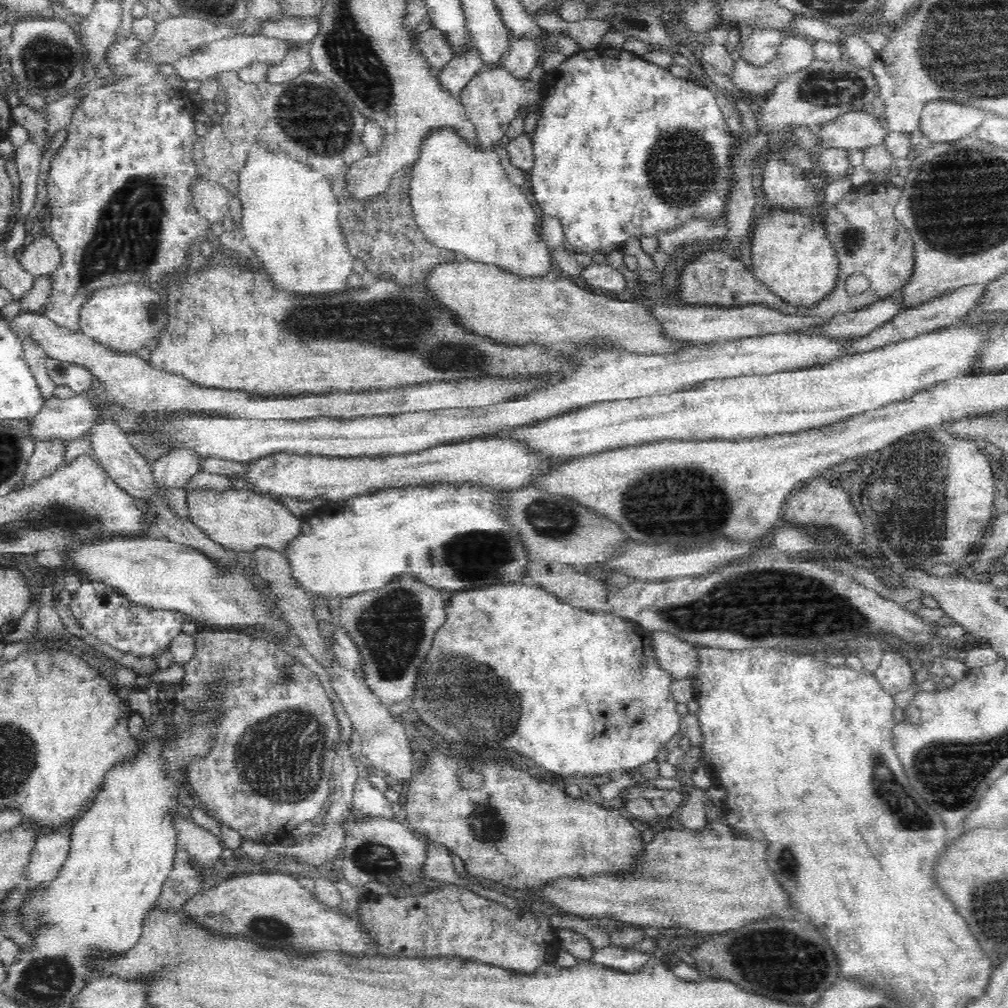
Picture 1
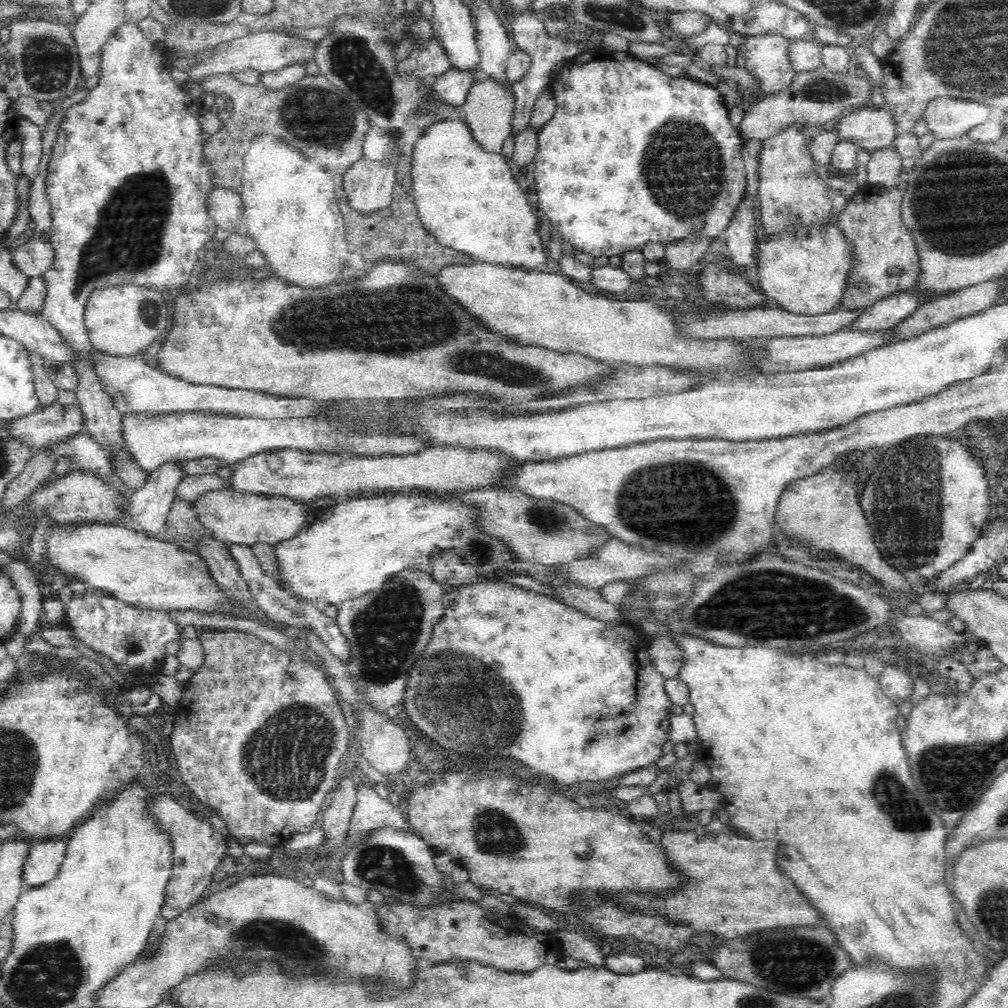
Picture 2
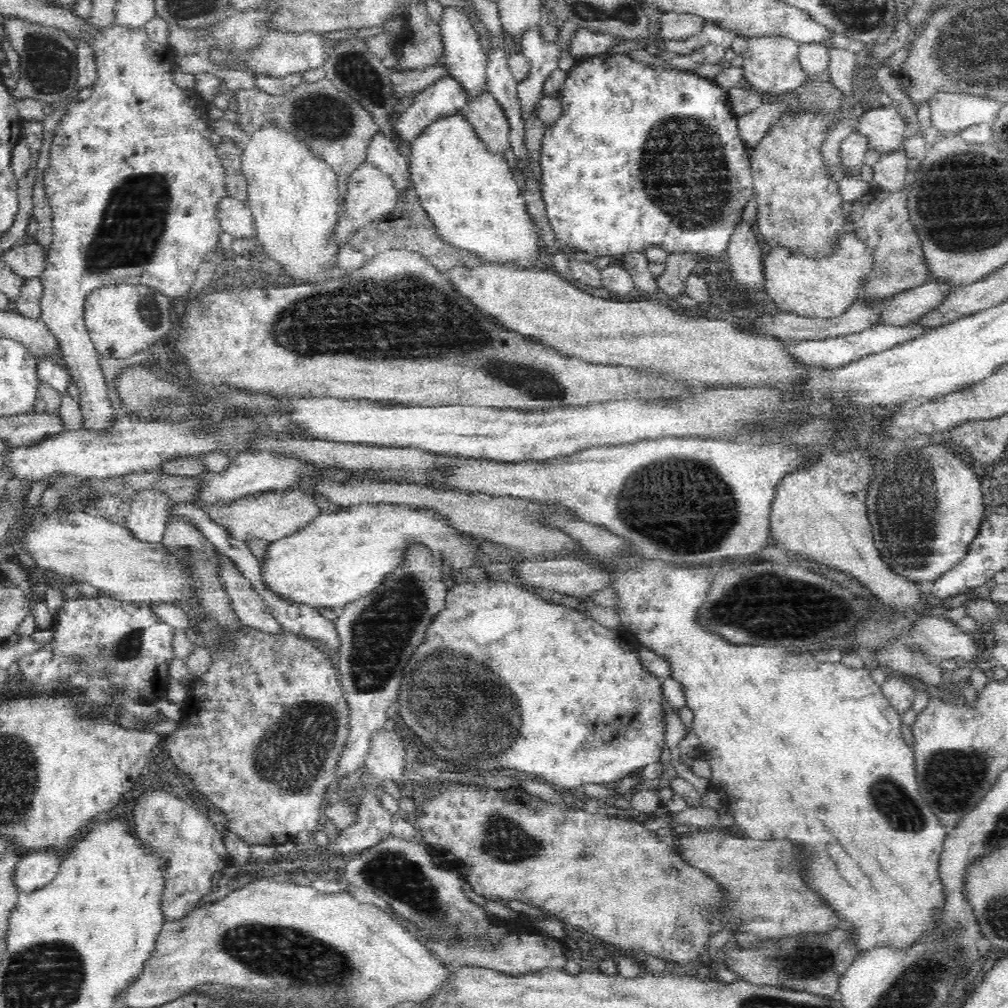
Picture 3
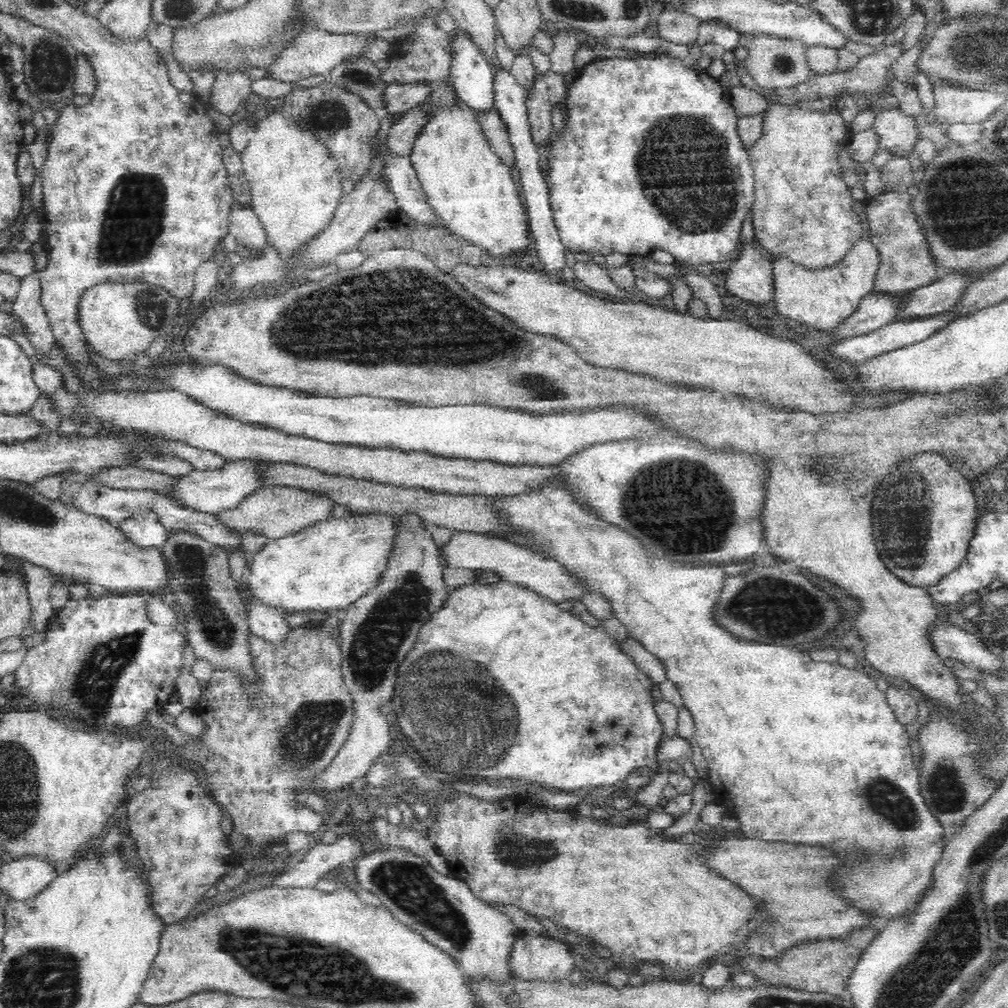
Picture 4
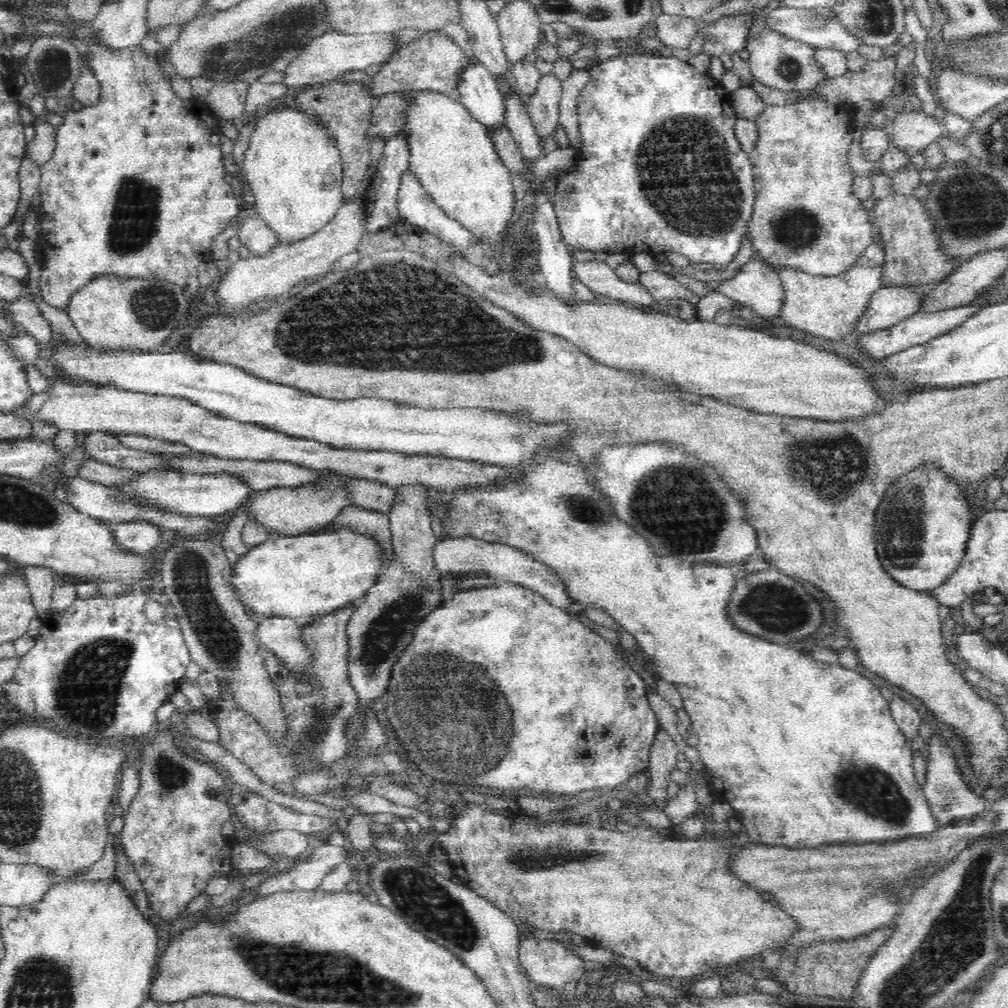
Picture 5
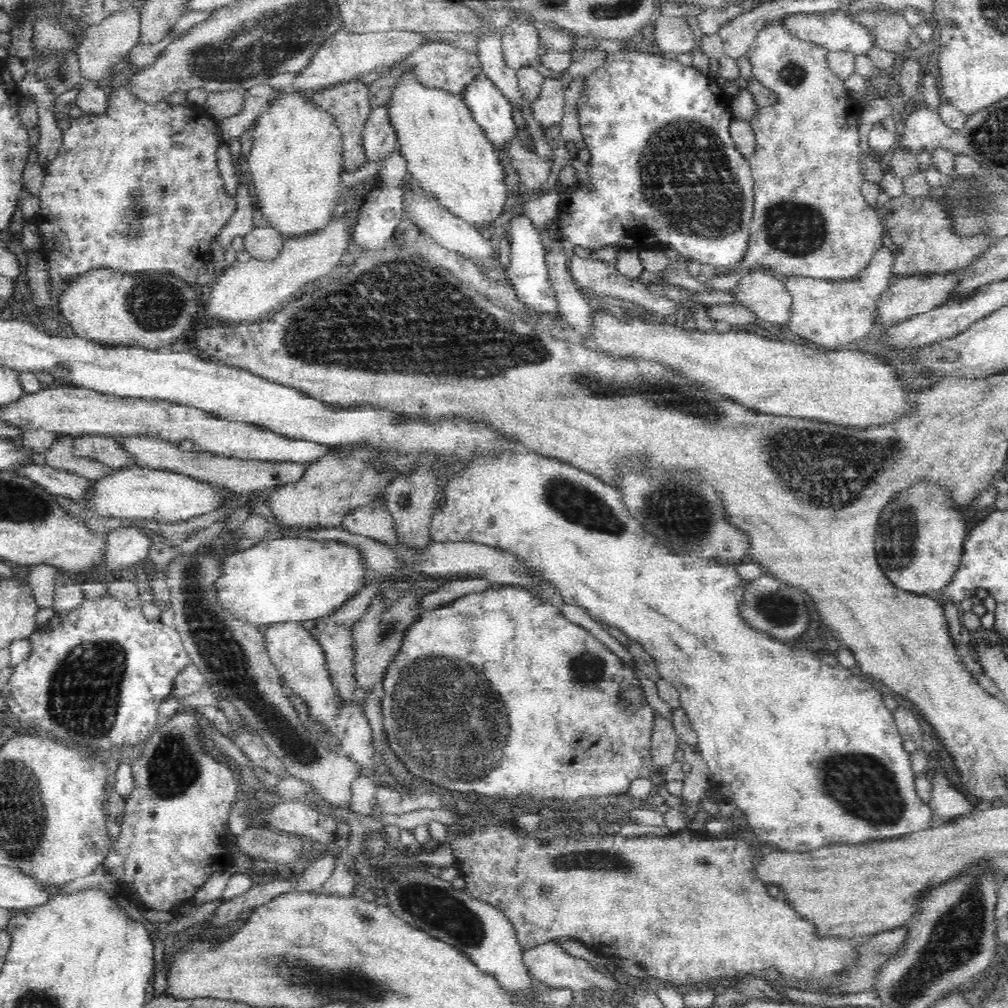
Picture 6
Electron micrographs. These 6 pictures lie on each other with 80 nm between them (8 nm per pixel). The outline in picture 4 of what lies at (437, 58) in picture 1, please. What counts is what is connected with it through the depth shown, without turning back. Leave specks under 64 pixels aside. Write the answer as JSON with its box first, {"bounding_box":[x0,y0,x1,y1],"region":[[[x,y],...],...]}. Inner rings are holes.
{"bounding_box":[386,82,443,120],"region":[[[390,82],[388,84],[386,103],[390,114],[396,114],[395,120],[398,120],[408,109],[416,106],[426,95],[435,91],[436,88],[443,85],[443,82],[414,82],[414,84],[403,84],[402,82]]]}

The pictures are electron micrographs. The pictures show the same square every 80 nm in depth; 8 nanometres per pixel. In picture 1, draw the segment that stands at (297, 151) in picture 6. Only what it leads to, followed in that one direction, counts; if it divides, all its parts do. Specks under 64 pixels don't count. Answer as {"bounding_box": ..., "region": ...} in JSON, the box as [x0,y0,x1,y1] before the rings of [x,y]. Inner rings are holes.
{"bounding_box":[239,152,354,298],"region":[[[262,152],[262,156],[250,156],[248,162],[240,172],[239,176],[239,199],[242,201],[242,229],[244,236],[247,238],[247,242],[250,243],[250,248],[256,260],[259,268],[267,271],[267,274],[271,276],[271,286],[274,290],[280,292],[290,292],[300,296],[300,298],[326,298],[326,296],[336,296],[336,294],[342,294],[348,290],[348,278],[352,274],[352,268],[354,268],[354,259],[348,254],[347,248],[345,248],[345,242],[343,242],[342,233],[340,227],[338,227],[337,218],[337,202],[335,202],[334,193],[331,191],[330,185],[326,184],[323,176],[318,176],[318,172],[312,172],[310,168],[306,168],[306,164],[298,164],[296,160],[290,160],[288,156],[270,156],[268,152]]]}

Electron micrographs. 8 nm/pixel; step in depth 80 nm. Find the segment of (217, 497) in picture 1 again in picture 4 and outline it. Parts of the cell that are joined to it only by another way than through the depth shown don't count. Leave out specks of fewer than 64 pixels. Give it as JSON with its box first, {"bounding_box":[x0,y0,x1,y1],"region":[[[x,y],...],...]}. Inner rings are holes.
{"bounding_box":[216,486,336,540],"region":[[[269,486],[250,494],[242,499],[236,508],[217,512],[216,518],[231,528],[239,537],[246,532],[253,532],[265,536],[269,540],[276,540],[283,536],[290,536],[299,530],[330,517],[330,509],[336,504],[325,496],[288,486]]]}

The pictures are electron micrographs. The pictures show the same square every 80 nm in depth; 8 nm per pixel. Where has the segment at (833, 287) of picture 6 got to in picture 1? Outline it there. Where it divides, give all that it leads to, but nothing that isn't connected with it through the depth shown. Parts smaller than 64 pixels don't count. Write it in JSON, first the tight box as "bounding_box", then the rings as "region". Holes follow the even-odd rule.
{"bounding_box":[750,207,837,307],"region":[[[784,207],[769,208],[750,232],[750,250],[756,280],[792,305],[809,307],[825,297],[835,284],[837,258],[815,215]]]}

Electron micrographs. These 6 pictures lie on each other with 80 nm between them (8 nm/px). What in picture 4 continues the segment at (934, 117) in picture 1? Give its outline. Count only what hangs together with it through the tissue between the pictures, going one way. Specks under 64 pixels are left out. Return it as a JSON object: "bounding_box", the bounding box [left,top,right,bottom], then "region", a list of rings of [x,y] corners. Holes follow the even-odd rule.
{"bounding_box":[933,83,1006,131],"region":[[[937,83],[933,88],[935,120],[944,131],[954,124],[974,124],[988,120],[1006,100],[999,91],[960,89],[947,83]]]}

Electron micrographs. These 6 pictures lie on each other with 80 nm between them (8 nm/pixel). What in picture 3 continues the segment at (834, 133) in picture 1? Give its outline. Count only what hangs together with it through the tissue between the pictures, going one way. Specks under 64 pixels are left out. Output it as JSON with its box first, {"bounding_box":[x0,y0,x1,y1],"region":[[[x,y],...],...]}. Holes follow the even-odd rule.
{"bounding_box":[853,105,907,154],"region":[[[896,105],[868,109],[858,117],[853,134],[867,138],[867,148],[878,150],[880,154],[895,148],[901,148],[901,142],[907,137],[906,121]]]}

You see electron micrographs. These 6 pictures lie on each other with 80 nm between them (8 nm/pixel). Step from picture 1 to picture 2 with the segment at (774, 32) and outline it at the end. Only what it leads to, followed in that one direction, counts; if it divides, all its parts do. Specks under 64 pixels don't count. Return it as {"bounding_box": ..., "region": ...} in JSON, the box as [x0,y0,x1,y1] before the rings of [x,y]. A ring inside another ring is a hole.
{"bounding_box":[743,33,796,94],"region":[[[762,33],[746,37],[743,45],[746,67],[764,82],[763,94],[786,88],[796,76],[787,57],[791,40],[778,33]]]}

